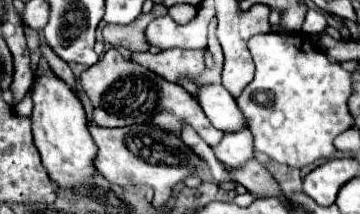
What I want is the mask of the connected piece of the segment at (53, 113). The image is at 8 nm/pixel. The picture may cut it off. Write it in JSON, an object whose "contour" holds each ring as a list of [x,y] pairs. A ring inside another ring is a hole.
{"contour":[[[52,69],[44,73],[34,71],[32,83],[32,133],[34,143],[42,155],[42,165],[46,167],[50,179],[62,187],[82,187],[86,179],[90,179],[94,169],[96,145],[88,133],[88,121],[84,107],[76,93],[56,77]]]}

